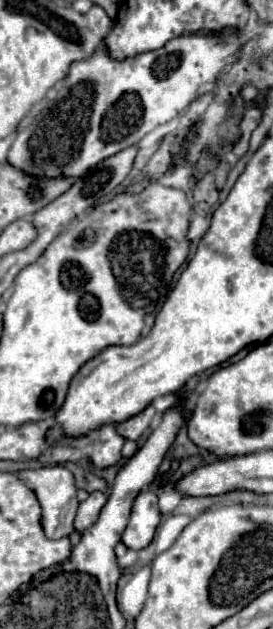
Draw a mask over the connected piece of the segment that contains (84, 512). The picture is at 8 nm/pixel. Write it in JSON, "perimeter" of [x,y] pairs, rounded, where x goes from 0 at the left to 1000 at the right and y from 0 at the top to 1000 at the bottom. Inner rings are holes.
{"perimeter":[[[366,781],[330,784],[330,790],[308,800],[293,800],[293,806],[286,806],[286,816],[271,825],[278,844],[315,844],[322,838],[337,838],[344,828],[359,825],[359,816],[381,800],[388,800],[388,787],[374,787]]]}

